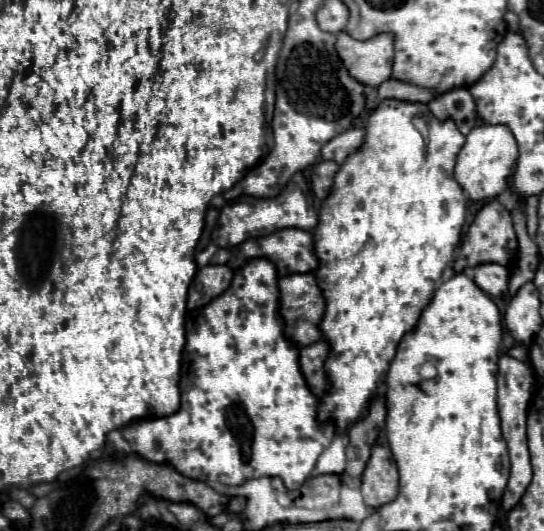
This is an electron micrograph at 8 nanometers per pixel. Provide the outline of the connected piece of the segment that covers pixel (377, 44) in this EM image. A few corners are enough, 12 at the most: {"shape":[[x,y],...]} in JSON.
{"shape":[[341,31],[335,43],[349,73],[367,87],[391,77],[393,35],[367,41]]}

